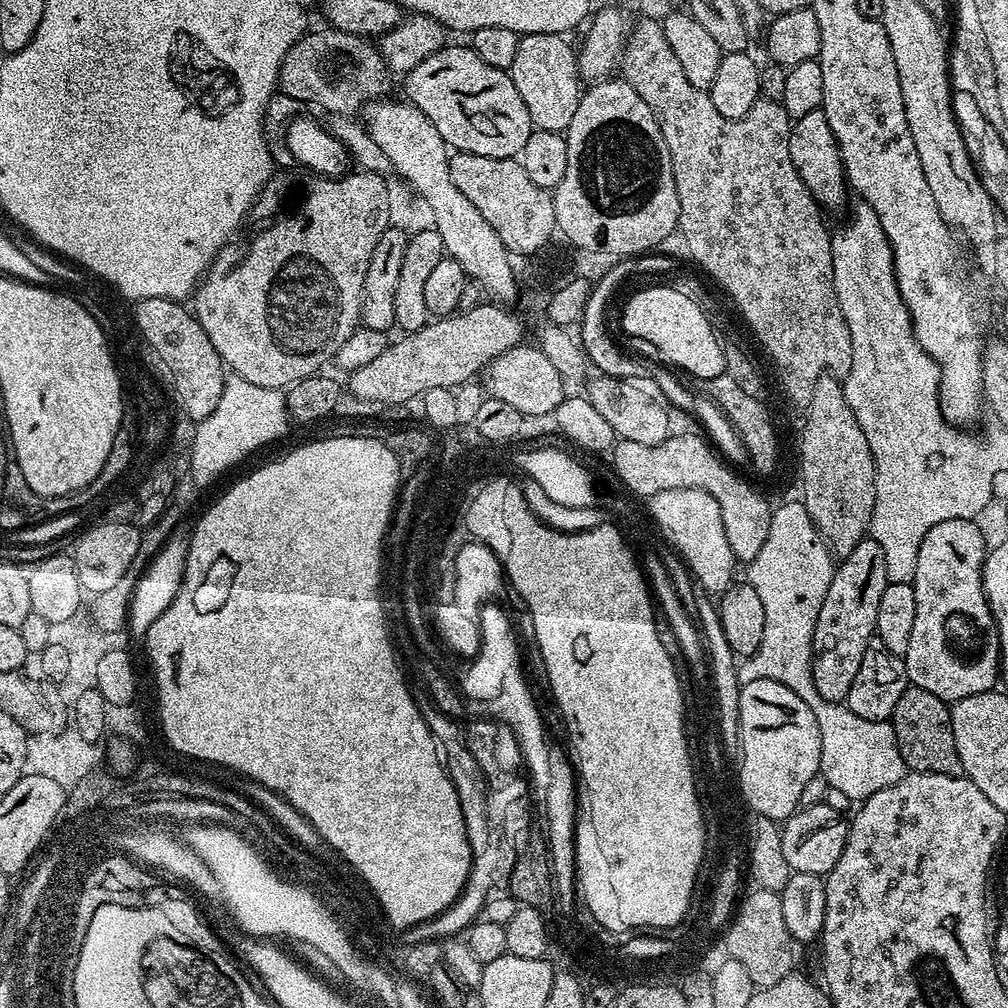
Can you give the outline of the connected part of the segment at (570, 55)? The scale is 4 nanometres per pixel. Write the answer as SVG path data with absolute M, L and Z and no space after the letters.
M558 32L521 35L518 55L510 70L518 95L526 102L526 110L530 110L533 129L541 132L567 133L570 121L578 111L582 95L578 52L564 40L567 39Z

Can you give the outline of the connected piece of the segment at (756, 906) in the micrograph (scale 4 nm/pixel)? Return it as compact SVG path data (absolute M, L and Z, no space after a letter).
M756 888L739 901L726 931L723 933L724 948L731 959L742 962L750 974L750 982L757 988L775 986L794 971L792 948L794 941L790 930L786 930L786 918L782 918L782 902L779 892Z

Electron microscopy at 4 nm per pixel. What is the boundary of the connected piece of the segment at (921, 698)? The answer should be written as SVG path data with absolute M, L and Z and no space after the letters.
M909 686L902 698L898 698L898 706L894 706L890 727L896 739L893 740L894 747L905 769L926 774L964 775L962 758L958 758L958 746L954 746L951 707L942 698L930 694L930 690Z

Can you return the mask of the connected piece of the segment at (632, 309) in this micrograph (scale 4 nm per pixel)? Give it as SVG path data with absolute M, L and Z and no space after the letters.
M679 287L673 288L644 288L641 292L636 292L624 304L624 328L632 336L637 336L640 340L645 340L652 348L657 348L665 356L669 365L681 368L684 372L689 372L692 376L697 376L700 382L725 375L724 355L720 349L718 332L712 329L712 324L708 321L709 313L700 308L689 297L680 292Z

